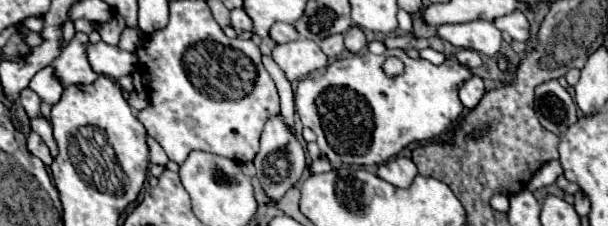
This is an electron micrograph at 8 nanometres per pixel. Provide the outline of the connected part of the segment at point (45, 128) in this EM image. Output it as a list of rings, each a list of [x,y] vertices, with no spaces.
[[[40,115],[40,117],[32,119],[32,131],[36,131],[36,133],[44,139],[44,143],[50,147],[52,157],[56,157],[58,149],[56,149],[56,141],[54,141],[54,137],[52,137],[52,123],[50,123],[46,117]]]

